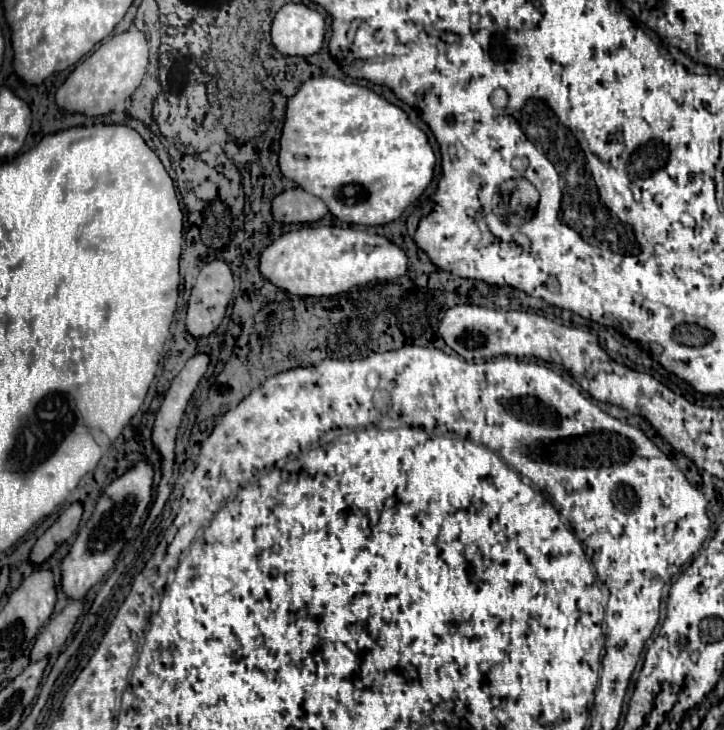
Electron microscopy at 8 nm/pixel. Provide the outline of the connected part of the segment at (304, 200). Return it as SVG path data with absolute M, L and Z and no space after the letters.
M291 188L273 200L273 216L279 222L307 224L317 222L327 214L327 206L321 198L305 192L303 188Z

